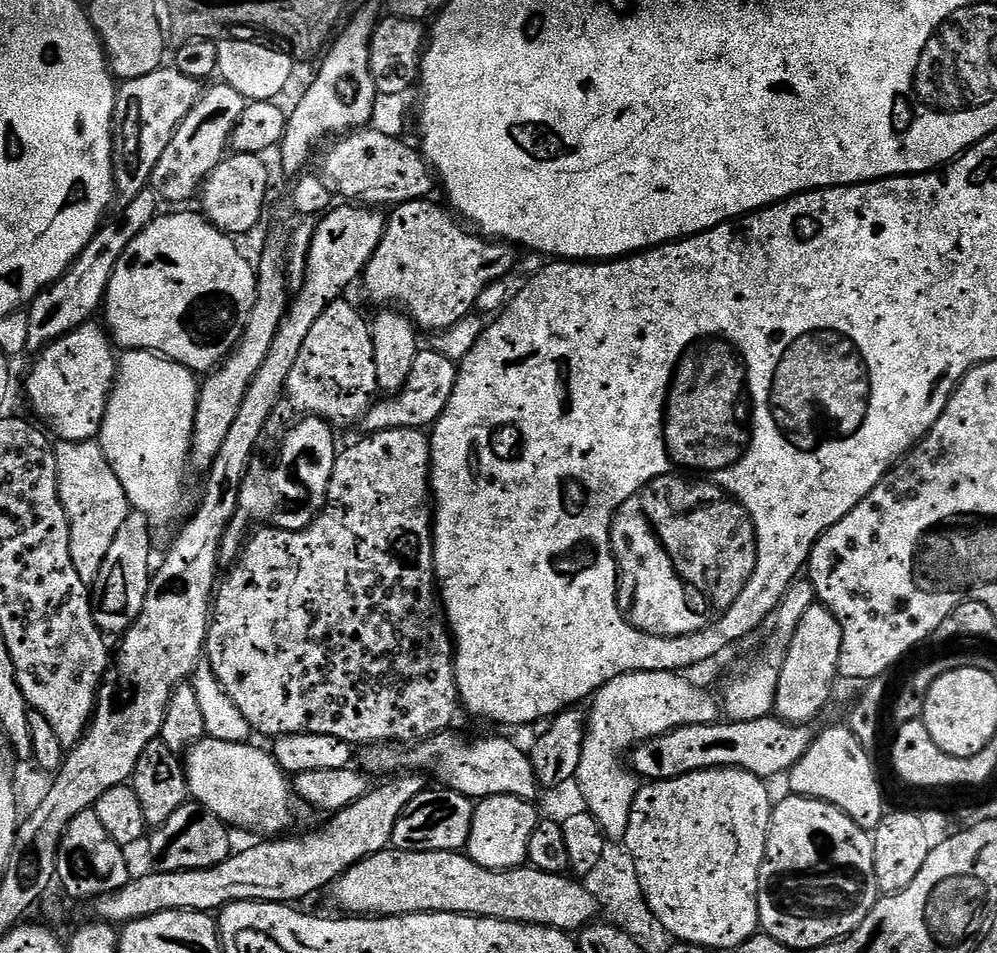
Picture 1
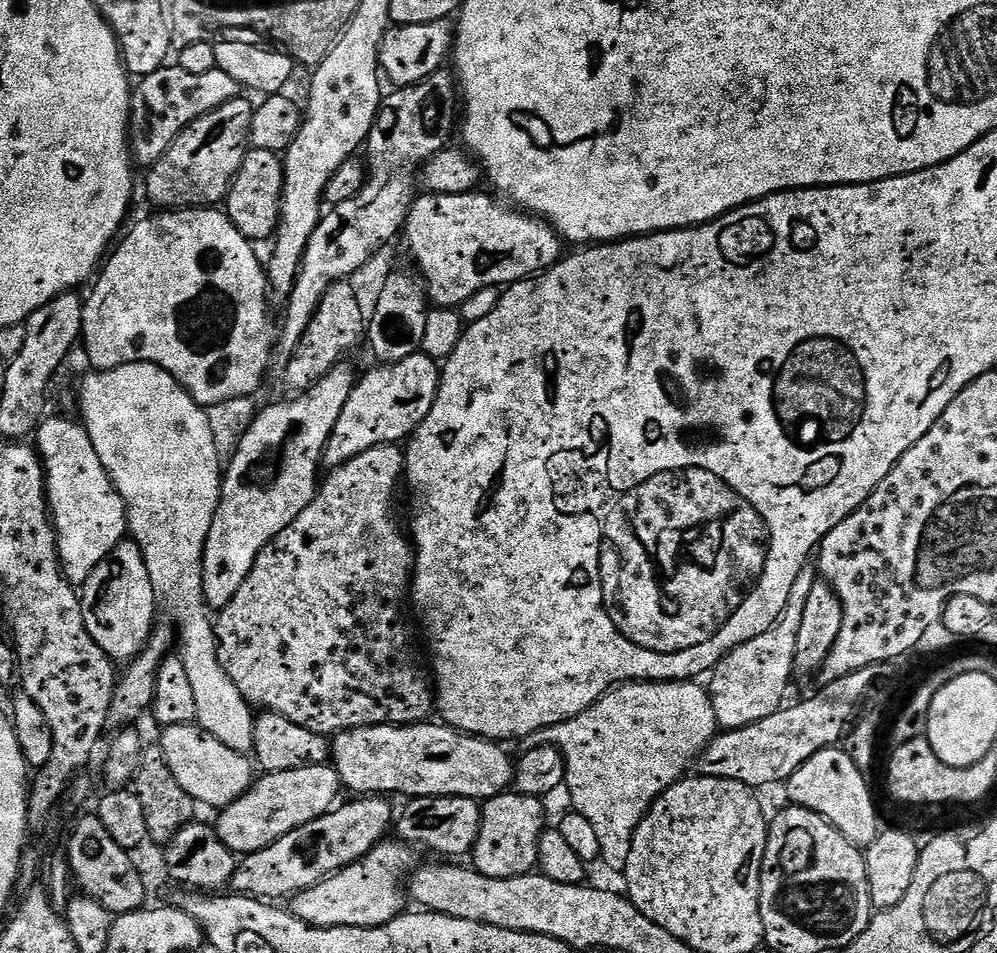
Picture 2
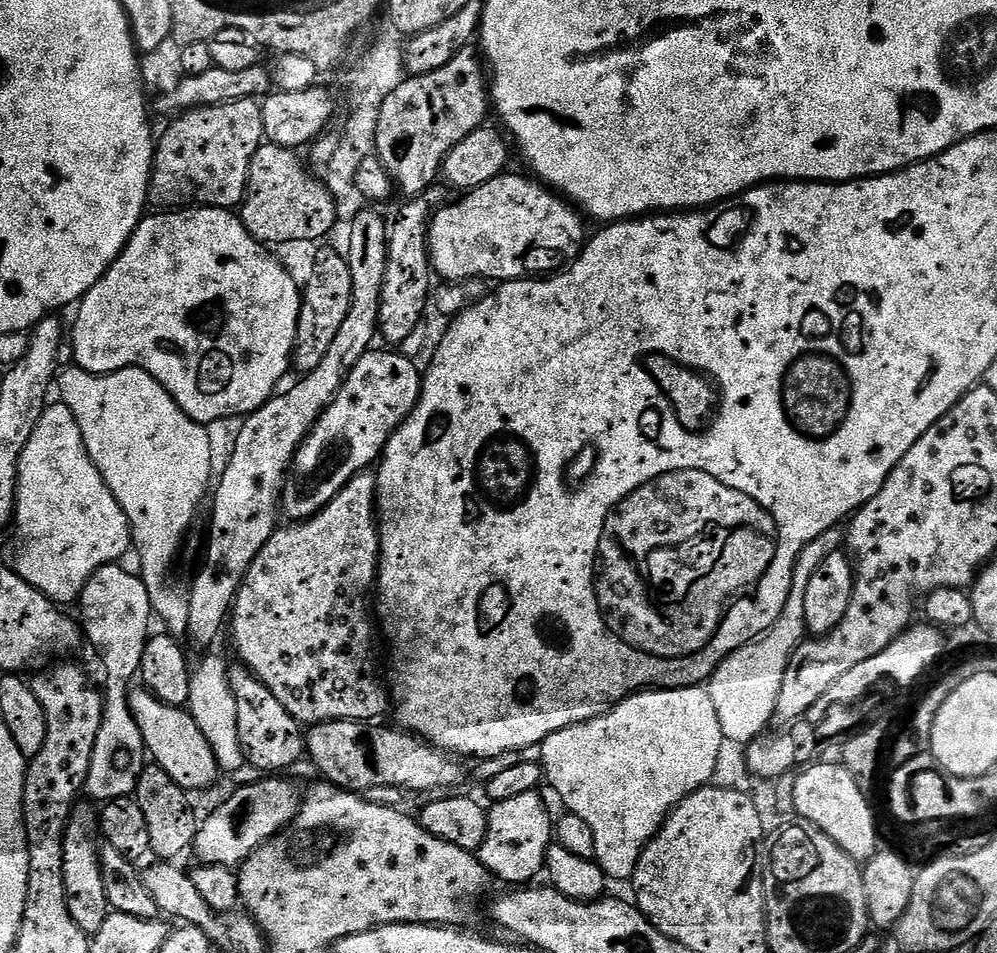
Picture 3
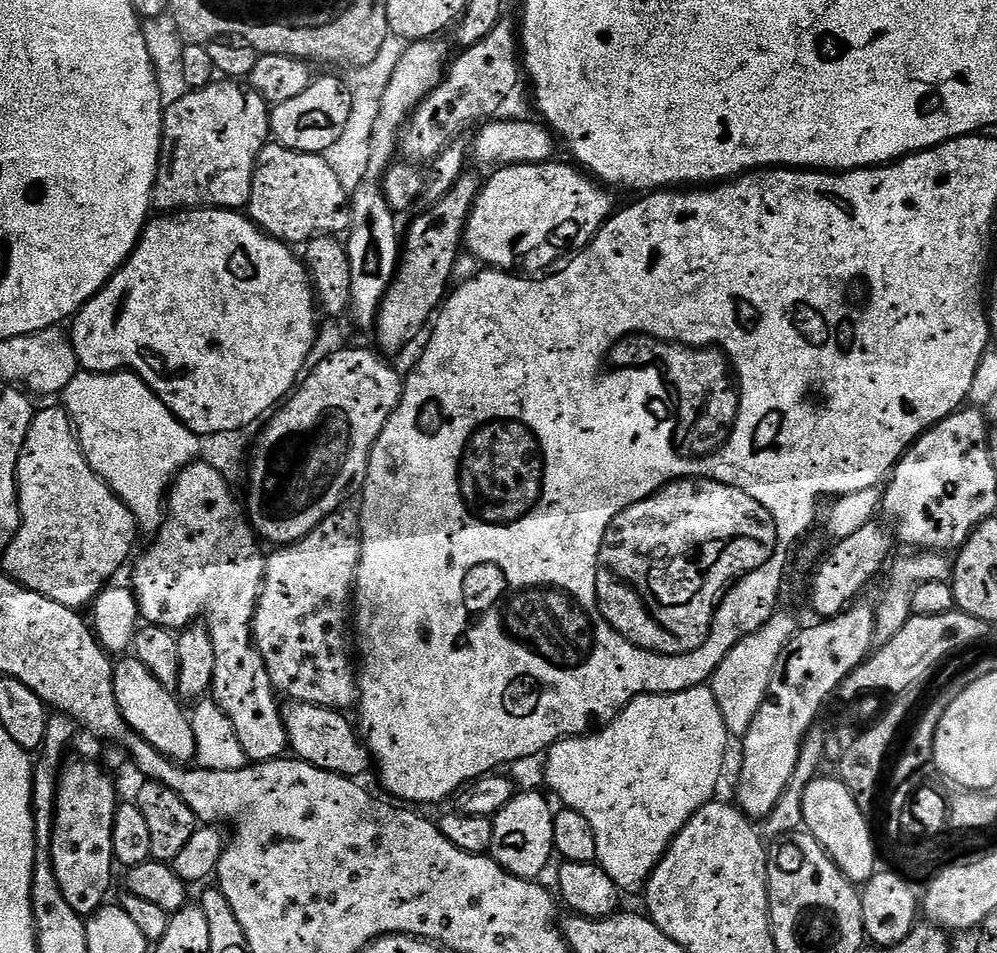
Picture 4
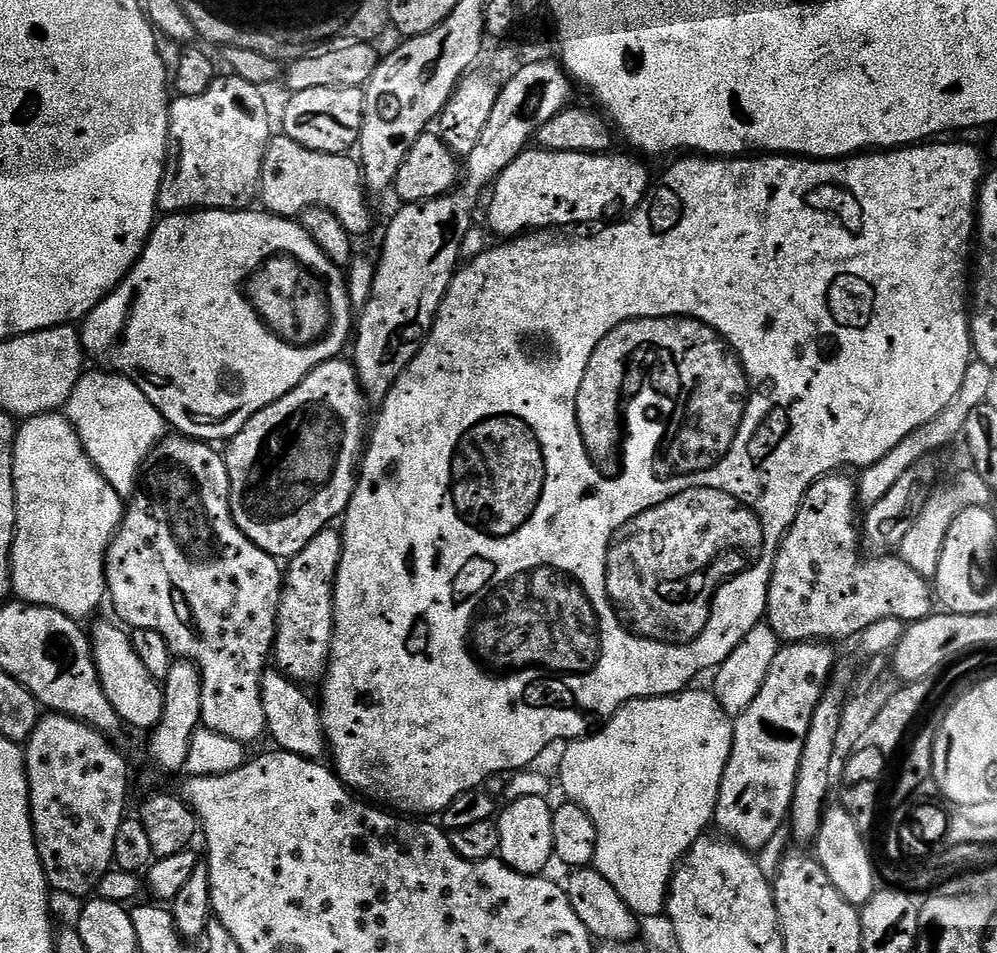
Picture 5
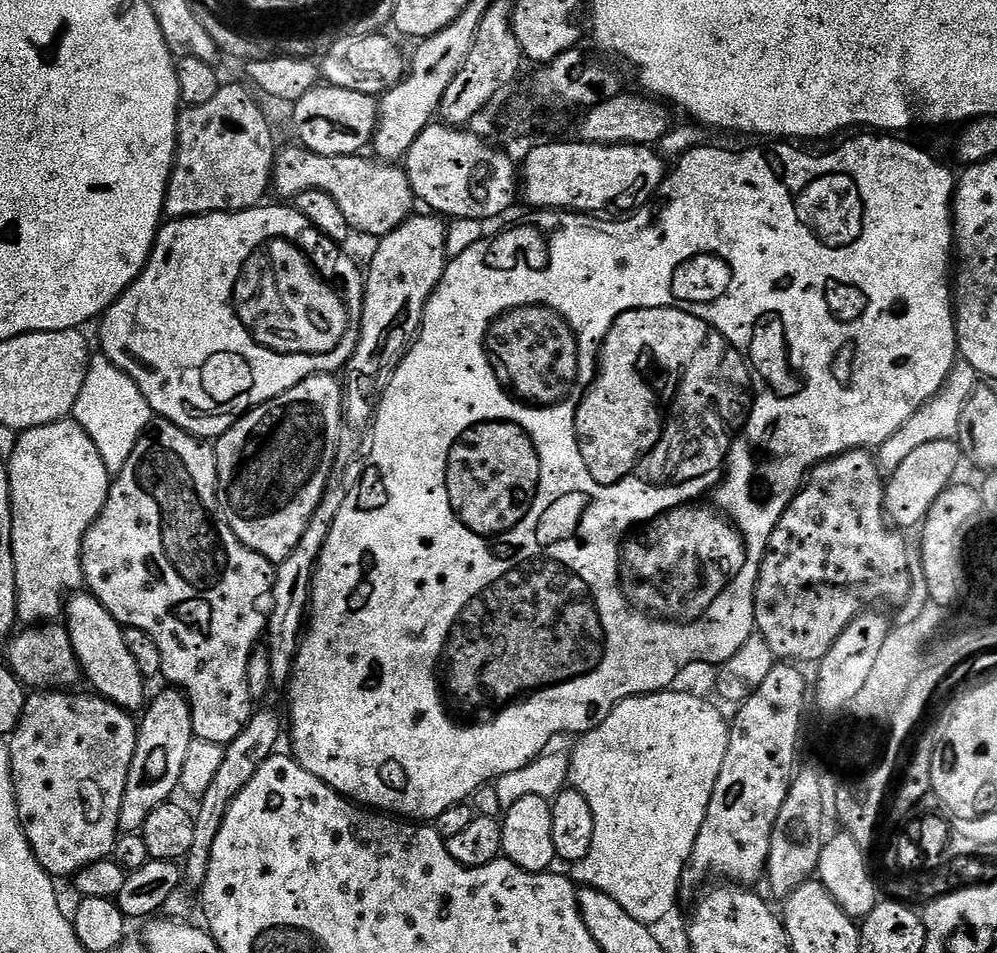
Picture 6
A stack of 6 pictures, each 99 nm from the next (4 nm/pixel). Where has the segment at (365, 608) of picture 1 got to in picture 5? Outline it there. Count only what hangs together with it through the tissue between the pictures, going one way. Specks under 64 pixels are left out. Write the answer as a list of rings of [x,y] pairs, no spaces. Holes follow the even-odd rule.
[[[329,526],[312,539],[311,550],[299,552],[287,561],[284,573],[284,592],[280,595],[280,609],[276,618],[276,640],[272,643],[272,656],[275,667],[279,668],[289,680],[309,686],[323,677],[328,666],[328,655],[332,649],[332,631],[334,630],[334,586],[340,565],[340,555],[344,545],[343,535],[338,534],[335,527]],[[336,536],[336,537],[335,537]],[[333,539],[333,540],[332,540]],[[332,544],[332,552],[323,552],[320,548],[328,548]],[[316,548],[316,549],[315,549]],[[313,551],[313,552],[312,552]]]

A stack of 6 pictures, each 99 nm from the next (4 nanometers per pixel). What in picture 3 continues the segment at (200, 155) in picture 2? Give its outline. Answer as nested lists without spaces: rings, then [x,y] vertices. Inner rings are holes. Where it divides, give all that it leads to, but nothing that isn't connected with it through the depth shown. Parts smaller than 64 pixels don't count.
[[[239,100],[229,104],[219,104],[218,106],[206,106],[196,108],[193,112],[184,112],[171,121],[172,124],[164,133],[159,133],[158,143],[154,148],[152,158],[152,181],[148,184],[148,198],[151,203],[160,210],[179,210],[182,208],[227,208],[229,210],[239,209],[244,203],[244,194],[248,190],[248,175],[250,174],[250,162],[260,145],[265,143],[264,123],[262,122],[262,107],[256,100]]]

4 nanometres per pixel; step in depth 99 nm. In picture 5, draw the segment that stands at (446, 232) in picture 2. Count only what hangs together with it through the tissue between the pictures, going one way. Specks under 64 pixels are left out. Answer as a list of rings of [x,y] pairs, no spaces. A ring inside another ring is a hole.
[[[539,146],[518,153],[514,162],[502,170],[491,189],[492,201],[488,204],[487,224],[491,235],[516,238],[537,230],[592,224],[603,216],[620,218],[631,214],[649,195],[648,168],[643,164],[645,161],[635,155],[616,155],[551,152]]]

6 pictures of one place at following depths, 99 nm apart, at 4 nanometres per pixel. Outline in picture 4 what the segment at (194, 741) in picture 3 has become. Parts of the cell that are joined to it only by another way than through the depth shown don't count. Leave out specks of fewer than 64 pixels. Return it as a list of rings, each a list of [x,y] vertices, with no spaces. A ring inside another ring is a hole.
[[[126,658],[115,661],[112,673],[114,674],[114,698],[118,698],[118,710],[122,710],[124,721],[163,756],[177,762],[195,761],[196,743],[194,742],[192,721],[186,708],[184,712],[183,706],[179,704],[181,701],[178,699],[177,693],[173,689],[162,686],[162,682],[158,682],[158,678],[154,678],[154,674],[150,674],[150,670],[146,670],[146,666],[142,666],[142,662],[138,662],[134,658],[122,659]]]

